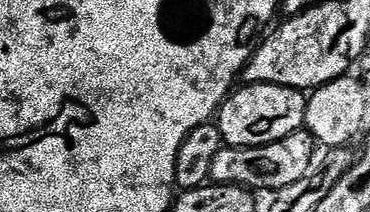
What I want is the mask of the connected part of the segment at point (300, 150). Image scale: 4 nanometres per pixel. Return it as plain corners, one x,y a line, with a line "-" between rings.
306,129
259,148
224,147
214,159
210,180
214,184
243,186
259,193
280,191
310,176
317,149
319,143

